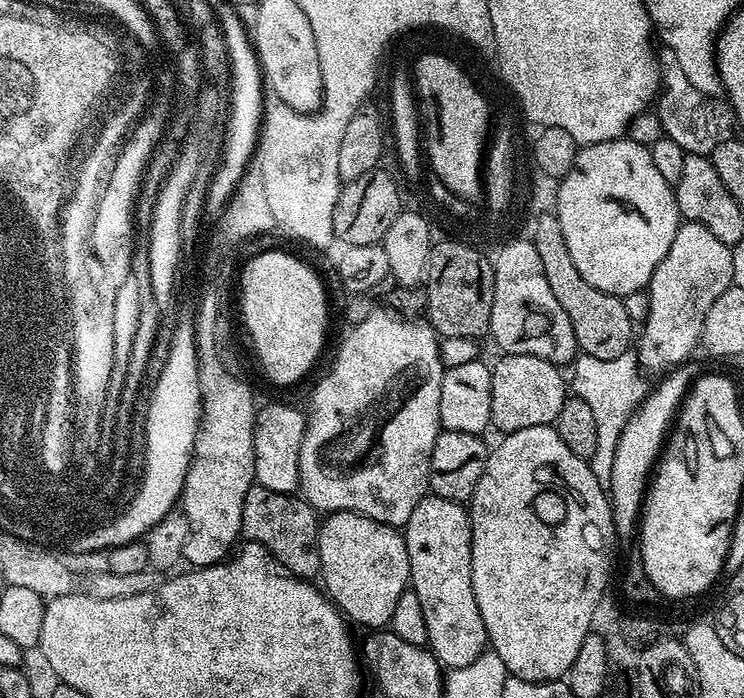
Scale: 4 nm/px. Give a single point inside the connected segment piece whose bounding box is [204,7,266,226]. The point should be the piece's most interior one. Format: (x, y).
(247, 89)

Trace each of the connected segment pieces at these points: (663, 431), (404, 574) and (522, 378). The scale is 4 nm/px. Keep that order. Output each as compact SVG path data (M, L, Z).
M685 362L671 370L665 371L660 380L644 397L644 401L636 407L636 413L626 422L622 430L622 438L618 438L618 450L614 450L614 470L610 474L610 482L606 491L612 506L612 527L615 535L628 540L637 535L638 525L642 519L642 505L654 465L666 443L666 437L674 423L674 417L688 389L701 375L702 368L693 362Z
M329 512L320 520L318 554L319 579L324 580L323 591L353 625L361 624L362 627L368 628L364 630L380 630L391 625L394 605L404 592L409 591L412 578L410 558L406 554L406 542L401 529L391 528L388 524L378 522L374 518L366 518L357 512Z
M504 354L499 358L501 360L497 364L491 365L491 427L497 428L500 434L507 434L526 430L530 426L555 425L564 401L570 396L569 389L566 387L565 373L563 376L560 373L563 371L549 360L534 358L530 354L518 354L517 356Z

